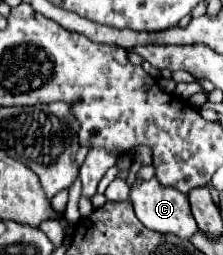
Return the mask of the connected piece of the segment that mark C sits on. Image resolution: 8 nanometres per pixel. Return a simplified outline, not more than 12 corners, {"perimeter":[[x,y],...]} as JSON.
{"perimeter":[[157,179],[131,187],[147,229],[191,239],[197,223],[187,195]]}

